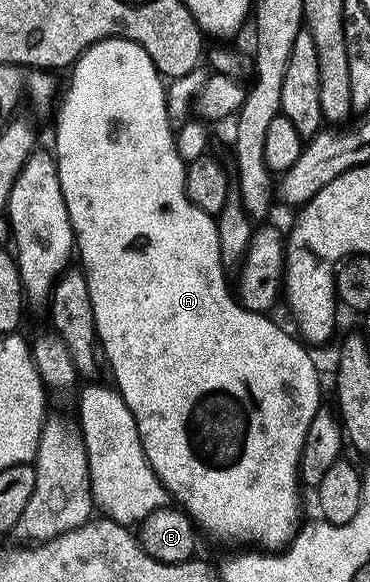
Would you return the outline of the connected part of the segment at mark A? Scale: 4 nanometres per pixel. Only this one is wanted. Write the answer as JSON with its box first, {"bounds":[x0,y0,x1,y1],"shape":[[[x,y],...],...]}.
{"bounds":[54,40,322,550],"shape":[[[103,40],[102,43],[93,46],[90,51],[85,52],[84,55],[76,61],[74,67],[71,69],[70,75],[72,75],[72,81],[68,84],[68,93],[66,93],[66,91],[63,93],[62,99],[58,104],[60,113],[56,116],[56,148],[54,147],[54,155],[56,165],[58,166],[60,181],[62,182],[62,194],[66,198],[66,206],[70,210],[70,218],[72,219],[72,225],[76,231],[78,260],[81,260],[82,263],[80,264],[82,265],[85,278],[88,279],[90,300],[93,302],[98,344],[102,349],[103,355],[105,352],[105,354],[108,355],[109,362],[112,363],[112,376],[116,379],[114,384],[119,391],[120,397],[126,402],[126,406],[130,406],[130,410],[138,422],[138,430],[140,431],[140,437],[144,443],[146,458],[150,462],[152,469],[158,474],[158,478],[164,483],[165,488],[167,488],[169,497],[171,497],[183,511],[187,512],[203,531],[205,528],[214,539],[237,540],[240,544],[248,544],[244,546],[255,546],[260,550],[287,549],[302,531],[302,523],[300,524],[300,488],[302,489],[300,459],[302,458],[302,450],[306,446],[306,434],[310,430],[310,422],[314,422],[314,418],[318,415],[322,407],[322,401],[320,401],[320,372],[316,369],[316,364],[312,361],[311,354],[307,352],[309,349],[305,347],[295,335],[292,337],[290,333],[283,332],[274,321],[268,320],[272,318],[269,318],[267,315],[259,312],[251,312],[243,308],[240,305],[239,299],[234,295],[233,289],[232,292],[228,289],[228,280],[226,278],[228,276],[226,275],[222,262],[222,250],[220,249],[217,221],[213,219],[213,217],[207,216],[202,210],[198,210],[190,202],[188,191],[186,190],[186,174],[188,170],[186,163],[179,154],[177,148],[177,133],[174,131],[171,115],[168,112],[168,88],[160,73],[157,72],[154,62],[150,58],[150,54],[146,54],[146,50],[142,50],[142,46],[138,46],[129,40]]]}

